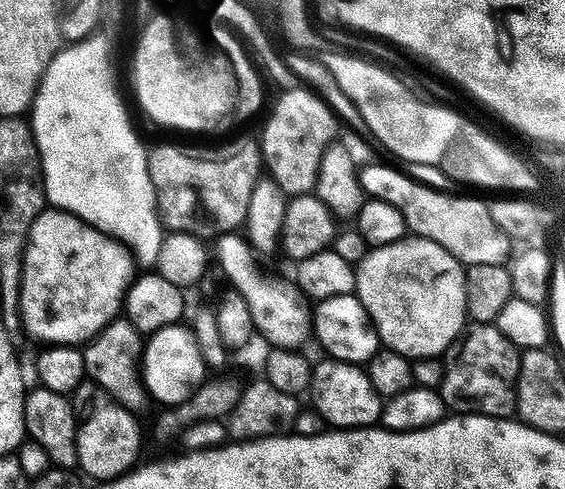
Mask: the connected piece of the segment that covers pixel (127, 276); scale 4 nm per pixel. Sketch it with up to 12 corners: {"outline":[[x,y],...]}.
{"outline":[[44,208],[23,247],[19,316],[82,346],[120,316],[130,249]]}

